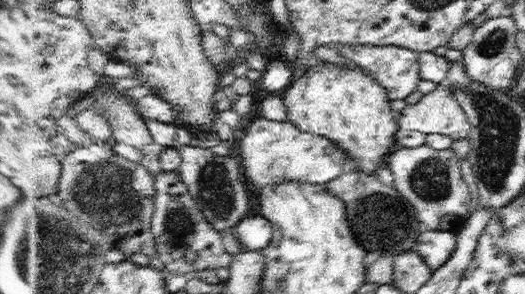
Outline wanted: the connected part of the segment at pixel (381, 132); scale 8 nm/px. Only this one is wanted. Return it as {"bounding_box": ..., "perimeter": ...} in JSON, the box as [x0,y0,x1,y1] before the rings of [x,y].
{"bounding_box":[285,61,401,175],"perimeter":[[[328,61],[319,62],[298,76],[285,95],[289,121],[305,132],[328,136],[340,144],[350,154],[350,169],[374,175],[383,162],[389,165],[401,127],[399,117],[391,109],[387,88],[379,84],[367,70]]]}

